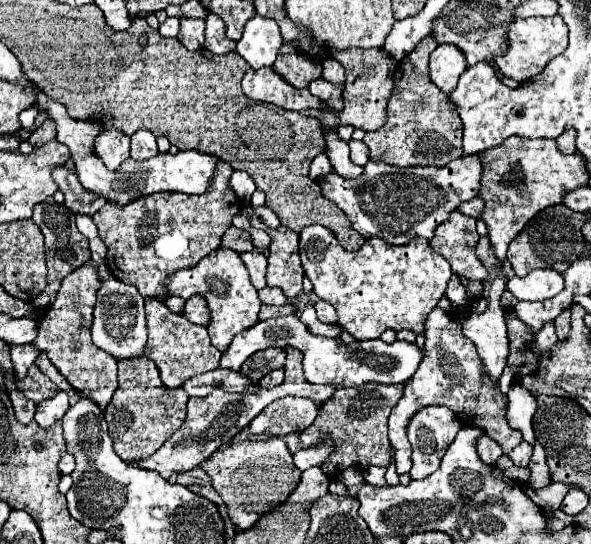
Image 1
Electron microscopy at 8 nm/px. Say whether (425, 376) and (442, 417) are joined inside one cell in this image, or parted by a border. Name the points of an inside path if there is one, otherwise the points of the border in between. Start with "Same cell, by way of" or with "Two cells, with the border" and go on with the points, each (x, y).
Two cells, with the border (413, 418), (414, 414), (426, 409), (426, 406), (440, 405), (446, 406), (446, 408), (450, 408), (452, 412), (455, 412), (463, 424)

